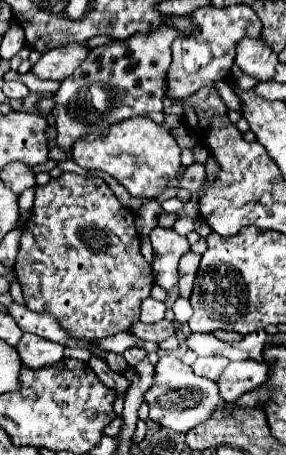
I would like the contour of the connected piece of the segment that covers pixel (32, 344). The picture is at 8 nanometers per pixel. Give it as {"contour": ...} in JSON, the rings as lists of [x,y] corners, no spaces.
{"contour":[[[24,333],[16,345],[20,361],[30,369],[40,369],[48,363],[58,363],[64,355],[64,347],[60,343],[42,339],[32,333]]]}

